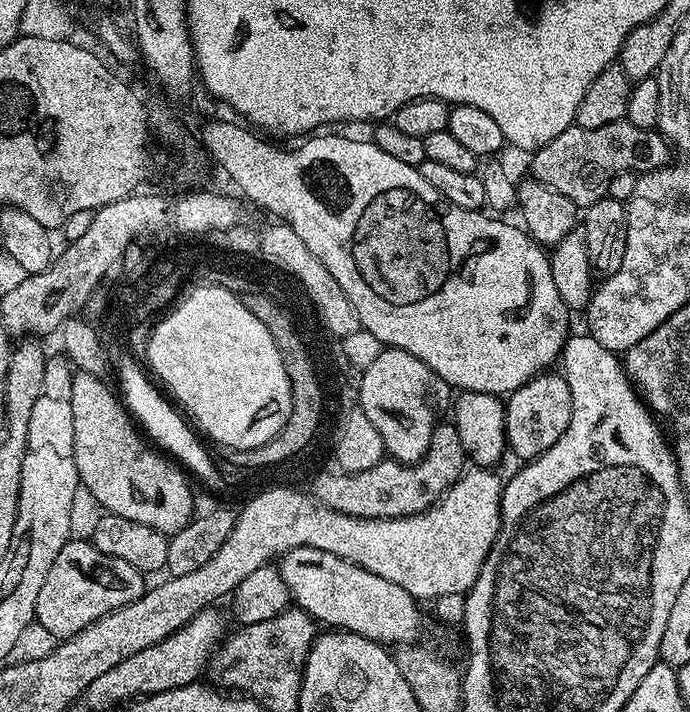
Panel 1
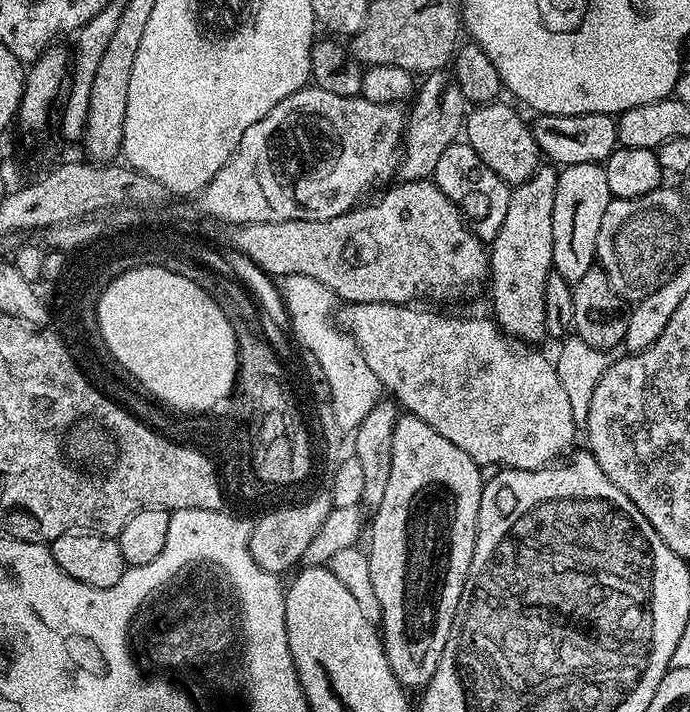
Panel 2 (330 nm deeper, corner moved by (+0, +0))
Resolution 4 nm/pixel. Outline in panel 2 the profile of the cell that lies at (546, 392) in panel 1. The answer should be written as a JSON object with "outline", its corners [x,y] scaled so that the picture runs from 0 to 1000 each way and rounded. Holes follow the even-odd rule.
{"outline":[[[786,233],[762,256],[746,260],[728,323],[710,340],[712,442],[738,473],[754,480],[777,480],[771,478],[794,472],[791,396],[803,379],[803,267],[809,267],[810,249],[804,235]]]}

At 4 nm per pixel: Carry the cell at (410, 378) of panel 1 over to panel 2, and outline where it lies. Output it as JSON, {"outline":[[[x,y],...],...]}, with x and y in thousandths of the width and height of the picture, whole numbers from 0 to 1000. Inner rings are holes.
{"outline":[[[596,581],[575,583],[571,598],[571,626],[565,638],[565,677],[559,683],[559,694],[554,705],[543,713],[536,725],[536,747],[539,742],[539,760],[530,764],[533,788],[536,789],[536,813],[542,816],[542,834],[548,834],[551,851],[549,881],[554,883],[557,900],[557,917],[577,952],[577,958],[587,969],[613,969],[629,952],[635,941],[635,930],[641,924],[641,913],[646,913],[646,896],[652,896],[652,879],[658,874],[658,862],[664,857],[664,846],[672,833],[672,819],[681,801],[681,789],[687,784],[687,767],[690,765],[690,746],[693,744],[693,711],[699,711],[699,688],[703,670],[696,669],[697,653],[688,652],[675,638],[675,632],[664,632],[652,615],[641,615],[629,598],[617,598],[612,587]]]}

